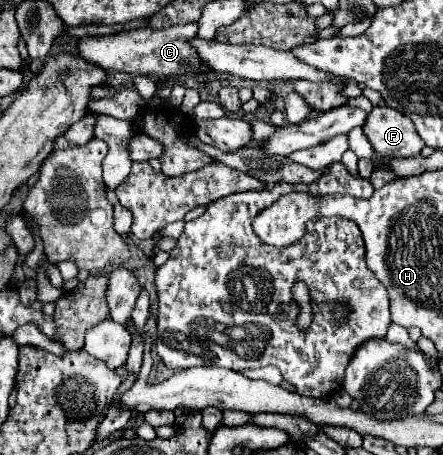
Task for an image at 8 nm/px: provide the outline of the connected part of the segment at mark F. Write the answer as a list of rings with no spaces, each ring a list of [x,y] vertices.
[[[378,105],[370,111],[364,133],[380,157],[416,157],[424,147],[414,123],[386,105]]]

